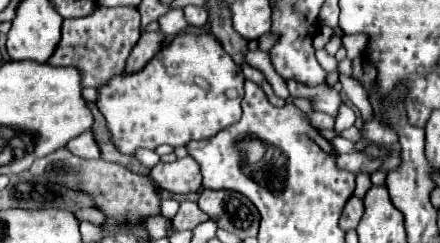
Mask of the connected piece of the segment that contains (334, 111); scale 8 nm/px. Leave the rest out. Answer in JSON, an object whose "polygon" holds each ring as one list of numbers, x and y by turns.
{"polygon":[[290,78,286,84,288,84,288,90,290,90,292,98,306,98,306,100,310,100,310,104,316,112,324,112,324,114,334,116,334,118,338,116,338,108,342,104,342,98,328,84,306,86,306,84,302,84,294,78]]}

